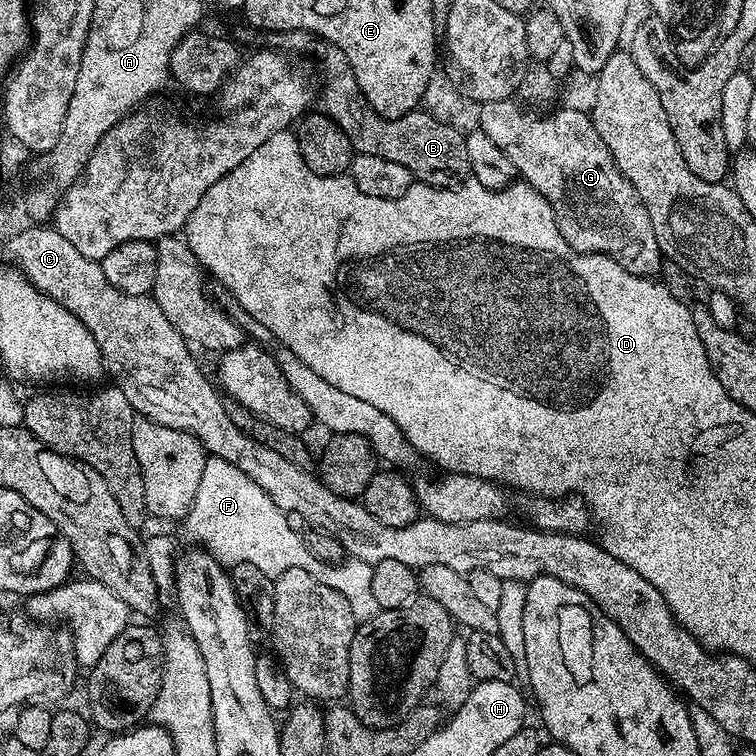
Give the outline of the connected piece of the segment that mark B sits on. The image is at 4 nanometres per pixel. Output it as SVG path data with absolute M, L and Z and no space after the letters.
M290 30L289 32L269 32L266 39L268 39L267 47L272 50L279 50L285 54L296 54L292 52L313 52L314 55L320 59L320 72L324 75L324 89L319 89L318 92L318 104L322 109L325 116L329 116L333 122L336 123L337 128L347 136L348 141L352 143L353 153L360 153L362 155L374 155L379 158L386 158L387 161L391 161L397 164L398 167L406 167L408 171L412 172L413 177L421 184L429 184L431 188L459 188L465 180L472 176L472 167L470 166L470 154L466 154L466 142L464 141L465 133L459 132L453 126L447 125L446 122L440 122L439 120L432 118L430 114L426 114L419 110L414 112L407 112L405 116L399 116L393 120L387 120L382 114L378 114L374 110L374 106L370 106L370 102L366 102L366 98L362 94L362 90L358 86L356 81L356 71L352 69L352 63L346 58L346 54L342 54L342 50L338 50L338 46L333 40L321 40L318 39L313 32L307 32L306 30Z

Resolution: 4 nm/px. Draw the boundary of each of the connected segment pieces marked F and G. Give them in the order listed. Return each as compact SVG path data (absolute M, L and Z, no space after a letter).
M208 456L202 470L202 482L198 482L198 494L182 527L188 531L190 539L205 540L209 544L205 545L215 550L216 559L225 566L250 562L258 566L262 574L273 578L291 568L306 570L306 574L314 574L314 578L326 582L326 586L338 590L338 594L350 602L350 610L356 621L363 622L377 616L382 610L374 599L372 565L351 558L344 558L341 564L327 564L319 560L304 545L303 538L292 529L291 522L285 512L268 497L266 490L262 490L258 482L246 478L238 466L230 466L226 458Z
M515 99L481 104L479 131L487 134L494 141L494 146L498 146L498 150L502 150L502 154L506 154L506 158L514 162L519 179L534 186L534 190L538 190L538 194L542 194L542 198L550 202L556 215L558 230L562 230L562 238L570 242L575 252L597 252L614 258L614 262L630 270L630 274L655 277L661 271L662 253L654 238L650 214L646 214L646 206L642 198L638 198L638 190L634 190L622 170L618 170L598 130L594 130L591 115L579 113L571 106L563 106L553 116L540 120L538 113L527 112L523 107L525 105Z

